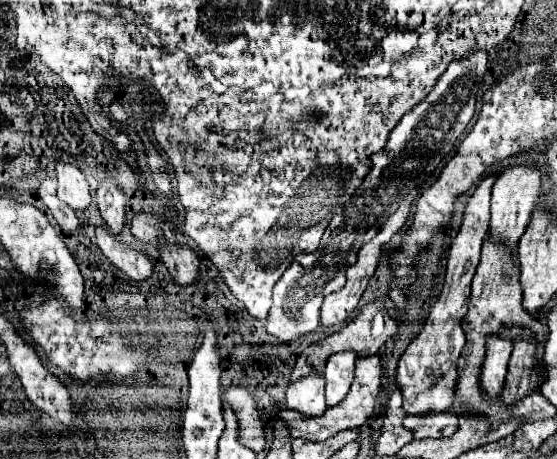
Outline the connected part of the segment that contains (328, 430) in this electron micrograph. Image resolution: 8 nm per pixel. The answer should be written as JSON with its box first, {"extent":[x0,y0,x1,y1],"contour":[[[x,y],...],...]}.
{"extent":[277,355,383,441],"contour":[[[371,355],[371,357],[359,357],[357,365],[355,365],[355,379],[351,385],[349,395],[335,407],[329,407],[321,417],[305,417],[297,411],[285,409],[279,411],[277,417],[283,419],[289,435],[295,439],[305,439],[305,441],[325,441],[333,435],[337,435],[339,431],[347,431],[347,429],[357,429],[361,427],[375,411],[375,401],[379,397],[379,379],[383,377],[383,367],[379,363],[379,355]]]}

